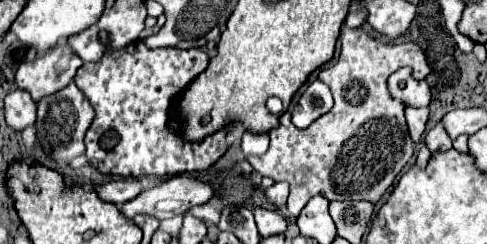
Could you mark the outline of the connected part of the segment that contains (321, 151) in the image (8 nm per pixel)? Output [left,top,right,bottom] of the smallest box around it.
[248,26,432,218]

